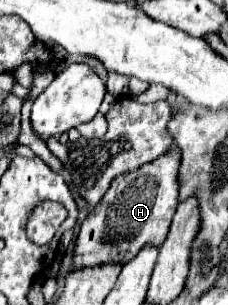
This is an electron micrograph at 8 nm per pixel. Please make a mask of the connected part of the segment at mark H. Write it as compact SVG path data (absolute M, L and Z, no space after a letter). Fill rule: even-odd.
M173 148L169 154L157 158L157 162L149 162L135 172L121 174L113 180L109 192L99 200L99 204L89 212L85 222L81 224L81 230L75 240L73 248L73 268L87 268L87 266L99 266L99 264L127 264L135 258L135 254L145 246L161 246L167 238L173 214L177 210L177 154L173 154Z

